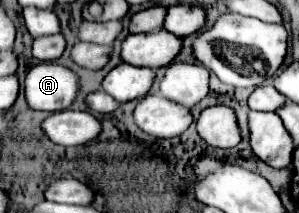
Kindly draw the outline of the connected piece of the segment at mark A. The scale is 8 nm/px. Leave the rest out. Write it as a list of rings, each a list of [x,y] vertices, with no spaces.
[[[40,63],[28,71],[24,91],[32,109],[62,111],[68,109],[76,97],[78,77],[58,63]]]

